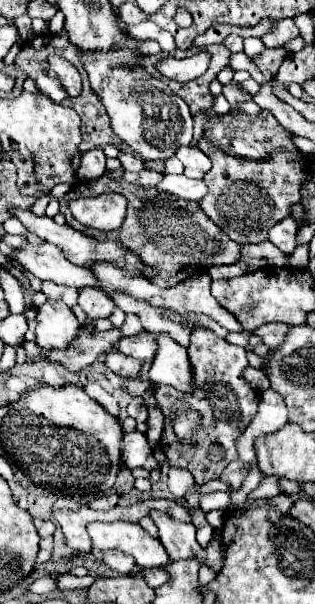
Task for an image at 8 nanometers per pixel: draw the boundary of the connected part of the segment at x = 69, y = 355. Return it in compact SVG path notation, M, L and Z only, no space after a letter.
M86 327L66 351L48 351L48 349L40 349L34 341L26 341L24 343L26 361L32 363L38 359L46 359L46 361L64 365L68 371L82 371L86 365L94 363L94 359L100 353L110 349L120 336L119 328L101 332L94 327Z

